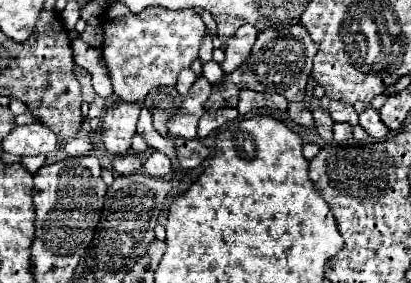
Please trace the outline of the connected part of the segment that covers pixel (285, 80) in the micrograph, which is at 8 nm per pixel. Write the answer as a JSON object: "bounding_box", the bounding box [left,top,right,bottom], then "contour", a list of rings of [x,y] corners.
{"bounding_box":[203,25,319,111],"contour":[[[293,25],[289,29],[269,27],[259,31],[255,47],[251,49],[251,55],[245,59],[245,63],[237,67],[233,73],[225,75],[221,81],[213,83],[213,91],[207,103],[203,105],[205,111],[217,111],[221,107],[237,107],[241,89],[251,89],[261,93],[279,93],[289,101],[303,101],[305,85],[311,75],[313,57],[317,49],[319,47],[311,41],[307,29],[301,25]]]}

